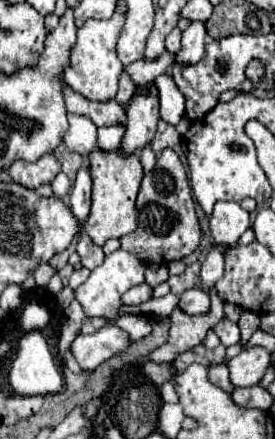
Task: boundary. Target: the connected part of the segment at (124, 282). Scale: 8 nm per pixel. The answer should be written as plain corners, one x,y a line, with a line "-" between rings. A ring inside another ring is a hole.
124,249
114,251
112,255
108,255
104,259
102,265
98,265
90,277
76,289
76,299
82,305
84,313
94,319
94,317
102,317
106,321
114,321
120,317
120,309
122,309
122,295
128,289
143,283
145,281
145,263
138,261
132,253
126,253

